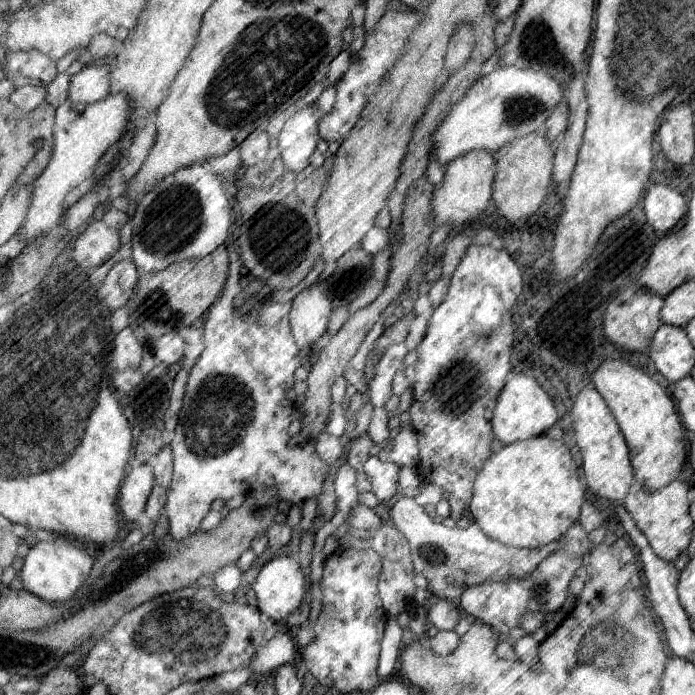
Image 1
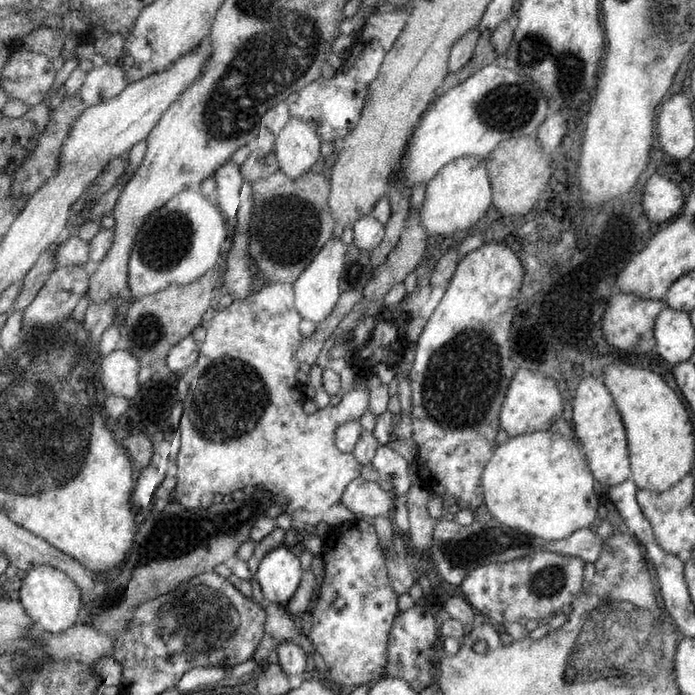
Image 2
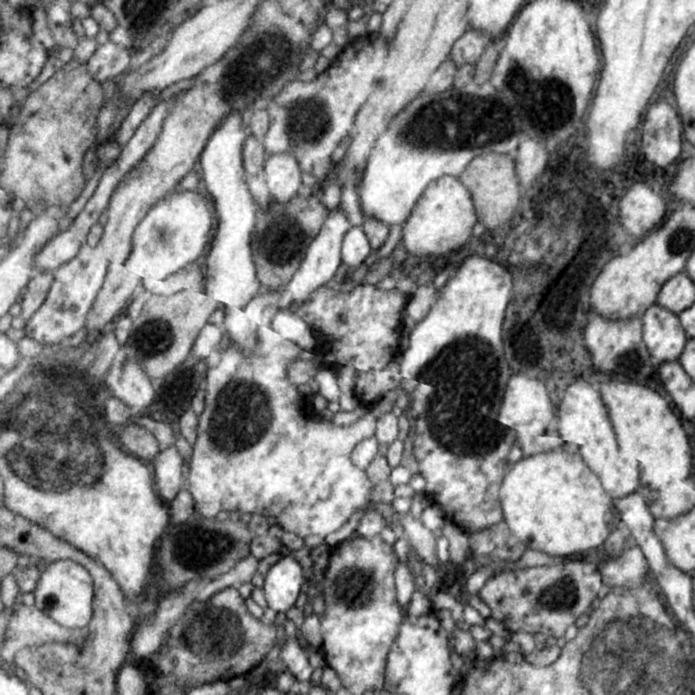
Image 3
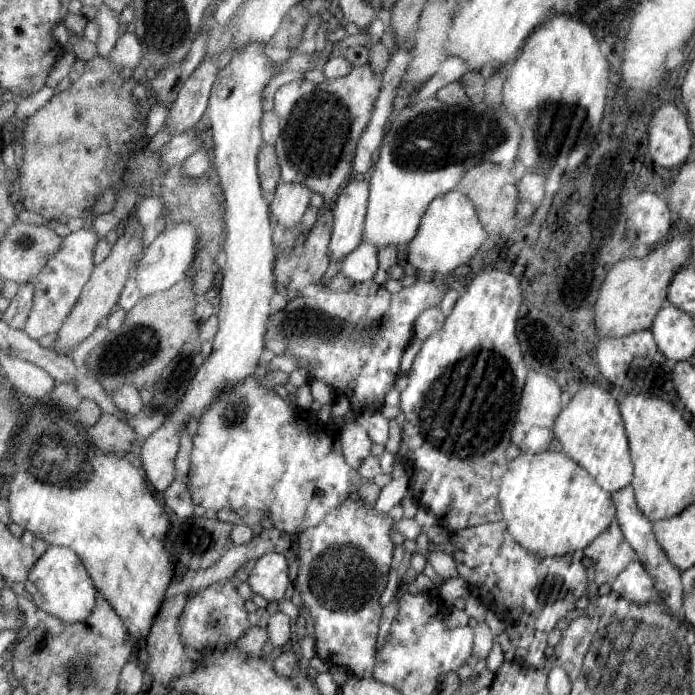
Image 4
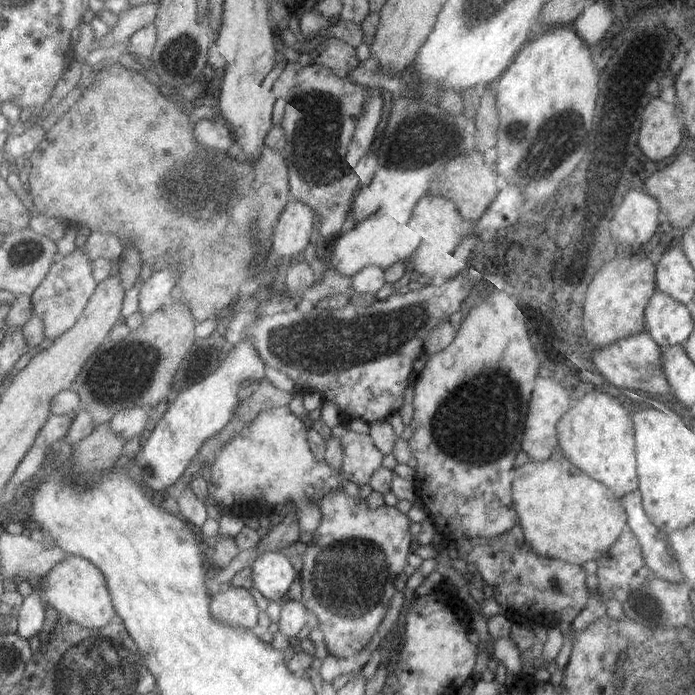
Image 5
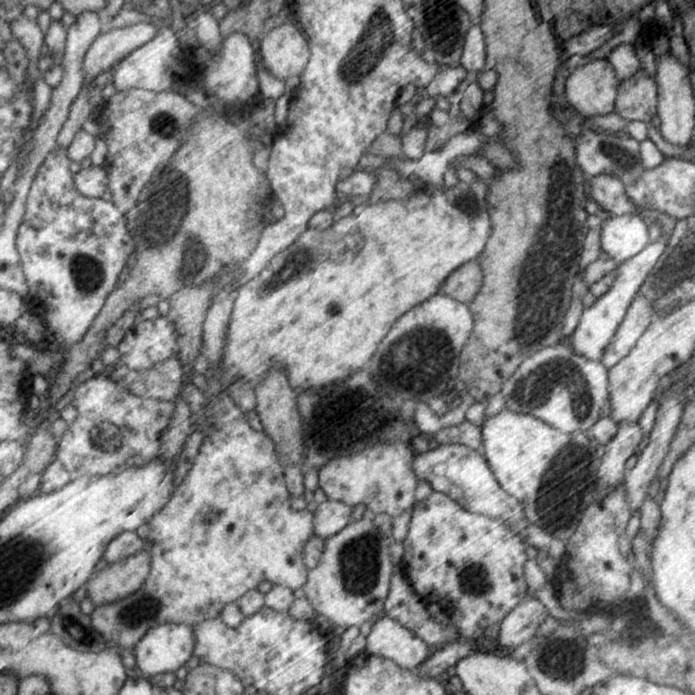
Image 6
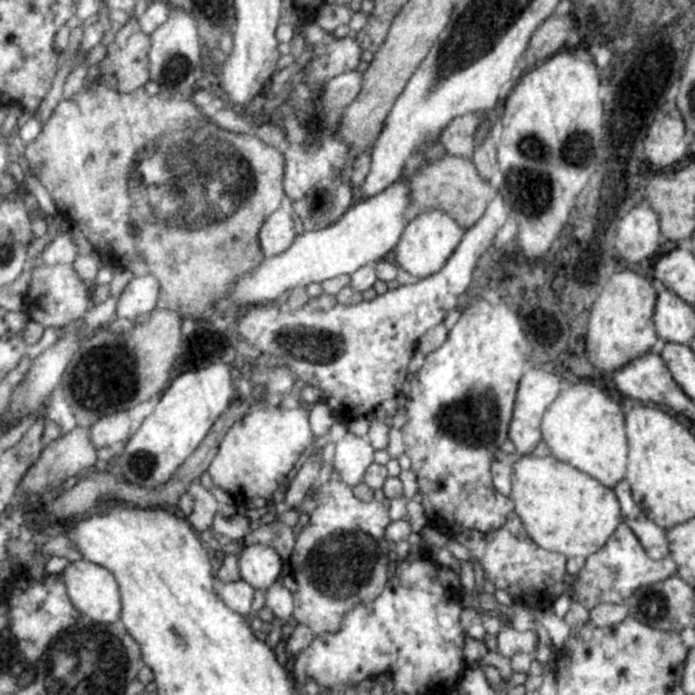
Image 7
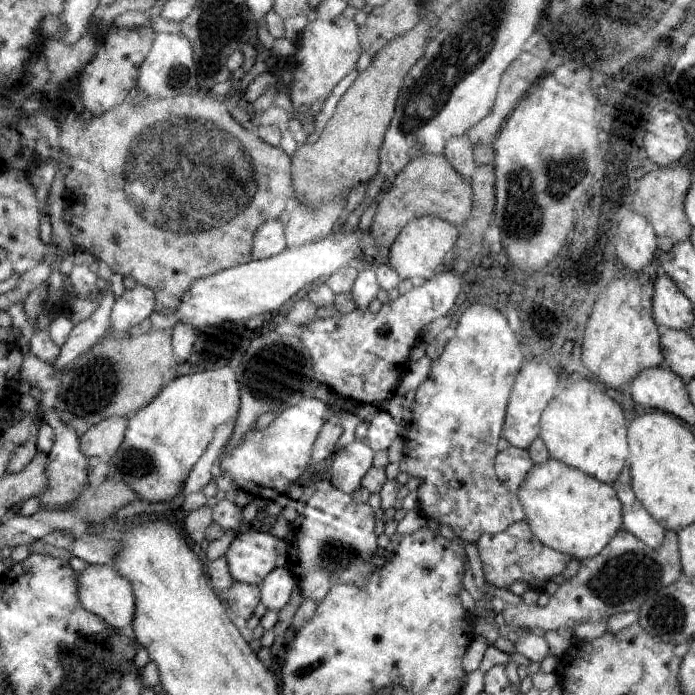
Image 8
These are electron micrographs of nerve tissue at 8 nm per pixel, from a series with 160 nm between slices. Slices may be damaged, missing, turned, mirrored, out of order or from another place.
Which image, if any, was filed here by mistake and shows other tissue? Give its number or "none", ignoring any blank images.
6

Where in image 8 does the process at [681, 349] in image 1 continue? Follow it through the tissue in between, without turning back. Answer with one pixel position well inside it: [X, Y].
[672, 309]

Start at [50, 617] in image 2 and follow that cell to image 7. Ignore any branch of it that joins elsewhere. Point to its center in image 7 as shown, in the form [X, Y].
[93, 590]

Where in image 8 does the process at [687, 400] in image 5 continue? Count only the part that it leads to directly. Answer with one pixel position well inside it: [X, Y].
[682, 355]

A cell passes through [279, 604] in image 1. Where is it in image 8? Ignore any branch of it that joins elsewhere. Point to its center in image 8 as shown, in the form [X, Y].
[251, 558]

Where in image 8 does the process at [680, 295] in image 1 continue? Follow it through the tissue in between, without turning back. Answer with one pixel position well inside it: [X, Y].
[682, 262]

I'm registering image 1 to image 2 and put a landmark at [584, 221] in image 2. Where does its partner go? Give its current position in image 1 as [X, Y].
[581, 232]

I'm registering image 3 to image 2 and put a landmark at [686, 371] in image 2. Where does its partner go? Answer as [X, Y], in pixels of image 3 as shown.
[673, 377]

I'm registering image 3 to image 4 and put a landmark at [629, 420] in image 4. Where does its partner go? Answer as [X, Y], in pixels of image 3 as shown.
[619, 415]

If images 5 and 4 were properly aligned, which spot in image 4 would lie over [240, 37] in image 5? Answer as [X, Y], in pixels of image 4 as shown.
[248, 44]

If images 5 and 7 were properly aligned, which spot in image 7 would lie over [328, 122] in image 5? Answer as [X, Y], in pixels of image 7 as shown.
[336, 129]

